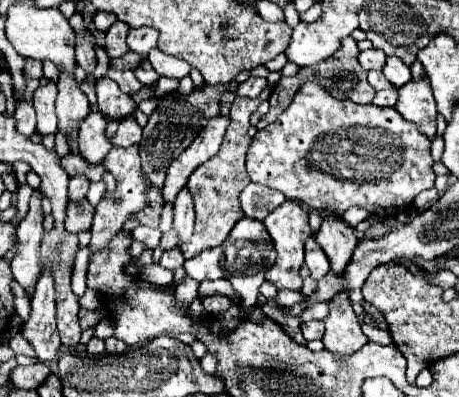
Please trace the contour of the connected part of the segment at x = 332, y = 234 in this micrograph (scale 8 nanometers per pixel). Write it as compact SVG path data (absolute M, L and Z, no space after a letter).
M321 212L321 216L323 222L315 232L315 240L327 254L331 270L339 276L349 264L349 258L357 246L357 236L353 234L353 228L345 224L335 212Z

